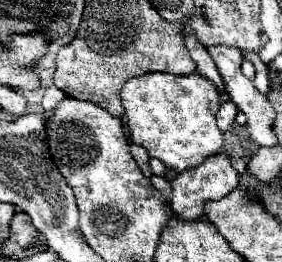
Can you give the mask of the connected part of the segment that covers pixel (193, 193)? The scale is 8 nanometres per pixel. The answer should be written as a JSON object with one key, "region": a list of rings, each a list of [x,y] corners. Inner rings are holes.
{"region":[[[218,154],[218,156],[210,156],[206,160],[206,170],[202,166],[198,166],[198,168],[180,172],[178,176],[174,176],[170,180],[170,186],[172,186],[170,204],[176,204],[176,216],[190,222],[190,220],[198,220],[204,214],[206,200],[220,200],[238,186],[238,172],[234,172],[230,158],[226,154]]]}

